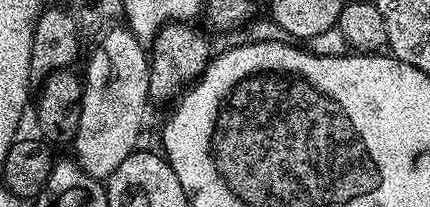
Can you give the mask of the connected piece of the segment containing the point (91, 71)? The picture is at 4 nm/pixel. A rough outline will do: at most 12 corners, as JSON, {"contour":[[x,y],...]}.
{"contour":[[107,28],[82,70],[74,147],[106,181],[137,150],[150,55]]}

